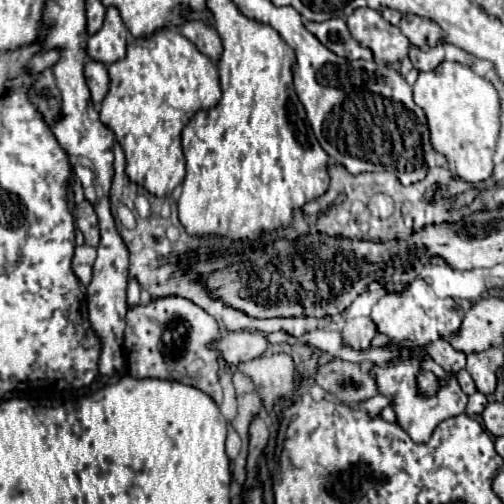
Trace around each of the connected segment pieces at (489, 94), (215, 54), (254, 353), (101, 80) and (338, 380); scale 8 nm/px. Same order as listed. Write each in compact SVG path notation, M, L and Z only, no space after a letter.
M441 62L431 72L421 72L413 86L415 104L425 110L431 144L435 152L447 158L453 178L463 182L481 182L493 174L493 154L499 138L499 96L493 84L479 78L471 68L457 62Z
M191 20L191 22L185 22L181 26L181 34L185 38L189 38L197 50L205 56L209 56L213 60L213 64L221 58L221 38L219 34L215 32L215 28L211 28L209 24L205 22L199 22L199 20Z
M229 332L225 334L215 348L219 354L225 358L227 364L241 364L245 360L253 360L261 356L267 348L267 338L263 334L253 334L253 332Z
M89 60L85 64L85 82L91 90L91 98L93 102L99 106L101 100L105 98L105 92L109 90L109 74L107 74L107 66L95 60Z
M329 360L315 372L315 382L331 392L339 402L359 404L377 394L377 384L369 370L363 370L355 362Z

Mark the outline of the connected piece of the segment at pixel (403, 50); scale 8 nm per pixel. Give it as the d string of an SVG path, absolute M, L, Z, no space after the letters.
M359 8L355 10L349 18L347 18L347 26L351 36L365 48L369 48L375 56L375 60L383 60L385 64L395 64L401 62L407 52L409 52L409 40L401 34L401 30L397 26L391 26L387 20L383 20L383 16L377 10L371 8Z

